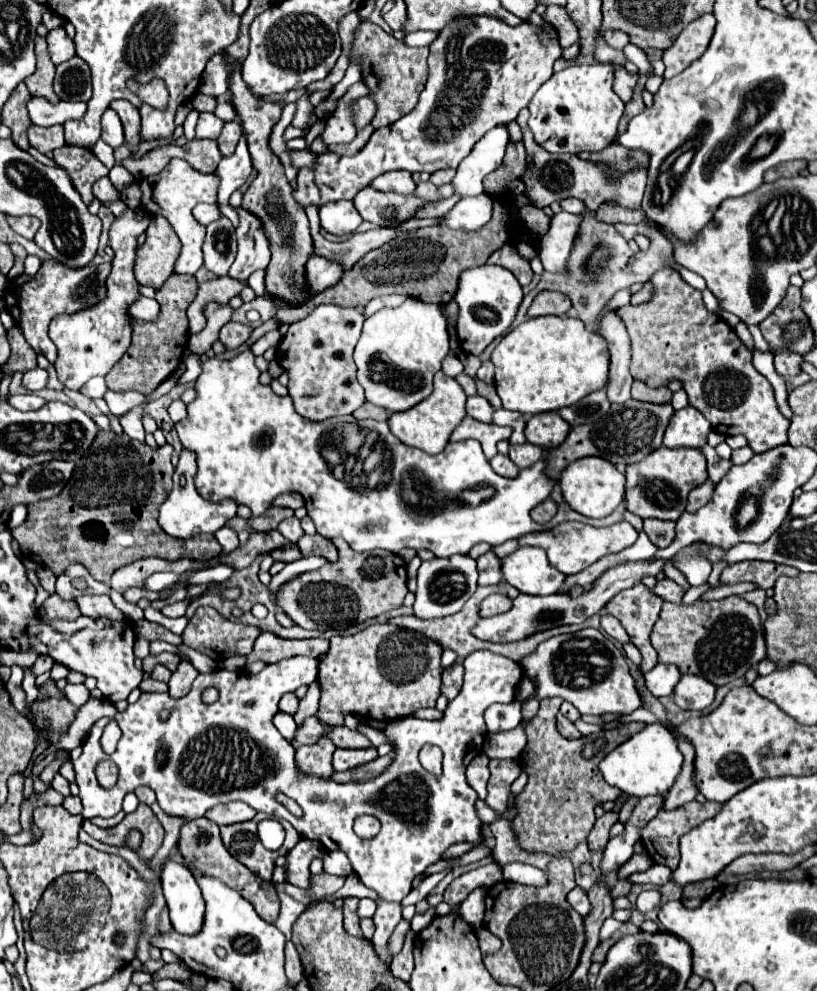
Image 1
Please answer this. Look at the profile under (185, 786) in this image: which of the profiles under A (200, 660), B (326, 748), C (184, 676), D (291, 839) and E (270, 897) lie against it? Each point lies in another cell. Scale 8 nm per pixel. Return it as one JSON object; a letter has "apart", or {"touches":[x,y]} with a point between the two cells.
{"A":{"touches":[208,672]},"B":{"touches":[304,774]},"C":{"touches":[185,693]},"D":{"touches":[296,831]},"E":{"touches":[194,818]}}

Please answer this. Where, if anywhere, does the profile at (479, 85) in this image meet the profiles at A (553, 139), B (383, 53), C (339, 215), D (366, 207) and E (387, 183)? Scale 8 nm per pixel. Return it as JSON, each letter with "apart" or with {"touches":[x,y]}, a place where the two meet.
{"A":{"touches":[537,89]},"B":{"touches":[418,96]},"C":{"touches":[335,200]},"D":{"touches":[359,190]},"E":{"touches":[391,170]}}

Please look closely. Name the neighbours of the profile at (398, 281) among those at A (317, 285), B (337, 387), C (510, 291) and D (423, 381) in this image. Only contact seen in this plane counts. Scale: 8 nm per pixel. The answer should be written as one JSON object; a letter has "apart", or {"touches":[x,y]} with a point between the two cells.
{"A":{"touches":[327,288]},"B":{"touches":[322,304]},"C":{"touches":[462,272]},"D":{"touches":[424,300]}}

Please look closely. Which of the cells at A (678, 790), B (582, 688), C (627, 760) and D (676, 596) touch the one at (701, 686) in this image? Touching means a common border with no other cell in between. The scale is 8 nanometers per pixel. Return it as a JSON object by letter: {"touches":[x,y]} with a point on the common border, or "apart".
{"A":"apart","B":"apart","C":"apart","D":"apart"}

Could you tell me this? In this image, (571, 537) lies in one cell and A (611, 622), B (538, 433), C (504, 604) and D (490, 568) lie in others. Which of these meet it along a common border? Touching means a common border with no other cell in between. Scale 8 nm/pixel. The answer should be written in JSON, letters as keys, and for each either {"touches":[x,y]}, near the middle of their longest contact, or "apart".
{"A":"apart","B":"apart","C":"apart","D":{"touches":[495,553]}}

